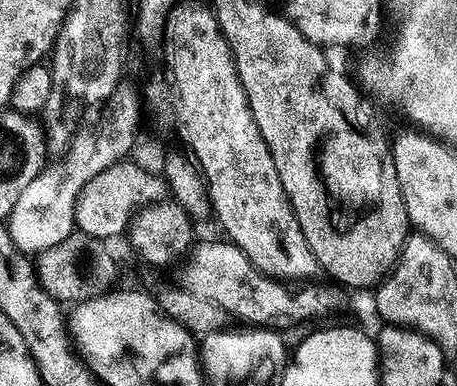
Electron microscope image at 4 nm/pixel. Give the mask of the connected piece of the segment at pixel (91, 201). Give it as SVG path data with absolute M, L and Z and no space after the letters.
M122 160L111 167L99 172L91 178L80 193L75 206L75 226L87 236L109 240L130 225L135 208L140 199L150 204L153 199L155 184L150 174L143 168L131 163L131 160Z

